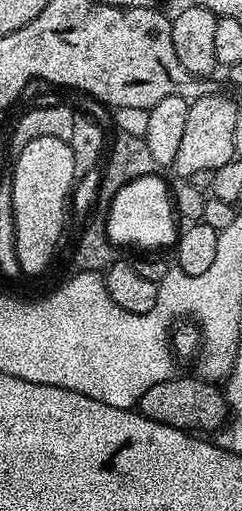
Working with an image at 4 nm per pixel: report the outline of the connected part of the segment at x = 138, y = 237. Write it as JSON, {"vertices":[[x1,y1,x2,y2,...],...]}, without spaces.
{"vertices":[[153,173,137,177,117,192,104,220,107,236,113,245,148,248,147,251,154,252,156,248,171,247,177,241,178,220,170,188,159,176]]}

